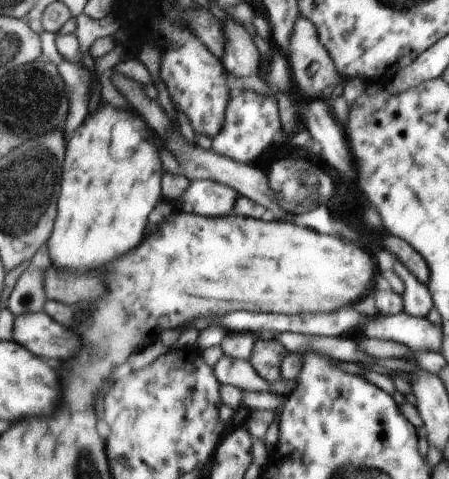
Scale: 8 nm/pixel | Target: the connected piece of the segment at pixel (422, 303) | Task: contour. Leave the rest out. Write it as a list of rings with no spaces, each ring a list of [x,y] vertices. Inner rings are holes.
[[[392,255],[392,269],[404,286],[402,291],[403,312],[410,317],[426,317],[433,307],[432,295],[426,285],[420,285],[404,265]]]

